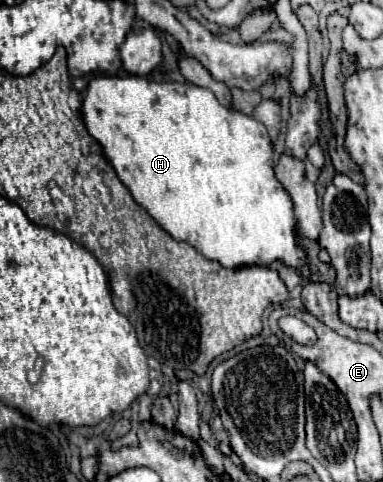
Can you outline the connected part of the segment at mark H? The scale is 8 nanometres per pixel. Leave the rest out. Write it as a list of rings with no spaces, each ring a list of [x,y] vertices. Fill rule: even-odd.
[[[112,76],[112,78],[94,78],[88,84],[86,98],[82,104],[82,118],[86,122],[88,132],[102,144],[106,158],[114,166],[120,182],[132,192],[134,200],[148,210],[148,214],[176,240],[192,244],[198,252],[202,252],[206,258],[220,262],[224,268],[242,268],[242,266],[270,266],[272,262],[280,260],[286,266],[294,270],[302,270],[308,260],[304,248],[298,244],[298,230],[296,230],[296,216],[294,216],[294,202],[288,194],[288,190],[278,182],[274,174],[274,148],[272,140],[266,132],[266,126],[258,122],[252,116],[246,116],[244,112],[232,110],[224,104],[220,104],[214,94],[206,88],[194,86],[194,84],[178,84],[178,82],[150,82],[142,76]]]

